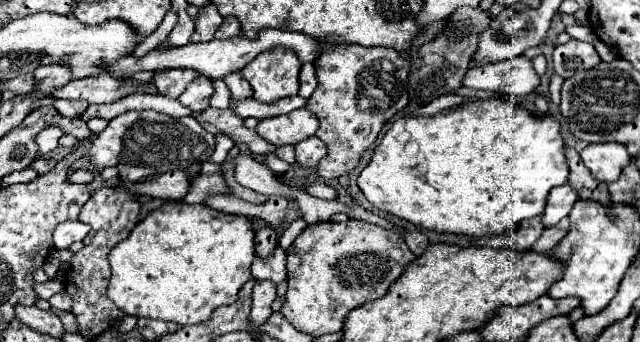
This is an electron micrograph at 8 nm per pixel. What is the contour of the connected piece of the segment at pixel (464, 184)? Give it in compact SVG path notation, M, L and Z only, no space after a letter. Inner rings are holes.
M478 99L430 117L398 119L358 175L358 187L376 209L406 219L416 227L468 237L490 237L510 233L524 219L544 211L550 189L564 185L568 179L568 163L562 147L560 123L552 117L534 117L504 99ZM410 143L416 143L414 153L408 149Z

